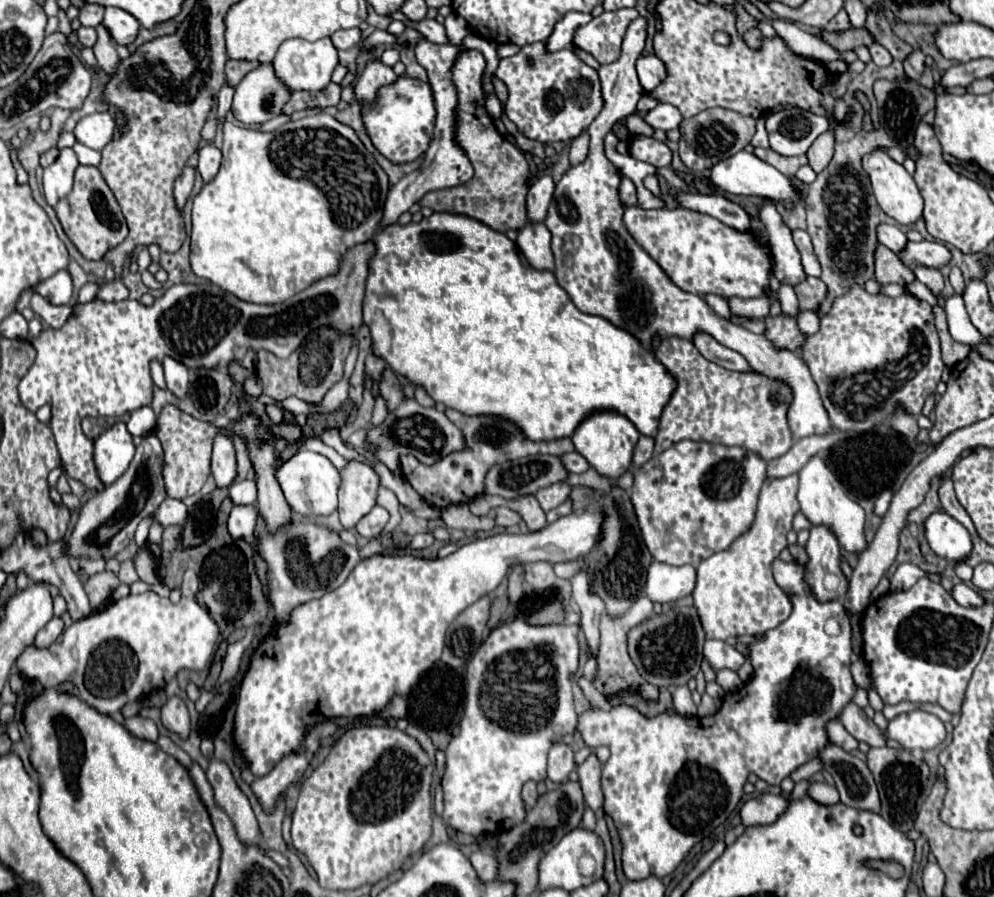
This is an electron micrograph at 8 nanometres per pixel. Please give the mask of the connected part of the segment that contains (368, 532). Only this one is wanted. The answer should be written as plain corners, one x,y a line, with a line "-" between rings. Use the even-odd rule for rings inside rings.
375,506
365,518
359,520
357,532
363,538
375,538
379,532
383,532
387,522
389,522
389,512
385,508
381,508
381,506

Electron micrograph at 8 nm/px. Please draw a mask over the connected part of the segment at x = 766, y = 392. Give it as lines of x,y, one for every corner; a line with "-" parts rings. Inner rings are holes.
677,336
663,338
653,354
677,378
677,390
663,410
655,436
655,452
663,452
681,440
741,446
767,462
789,452
793,444
793,434
787,424
791,390
785,384
757,372
729,372
705,360
689,340

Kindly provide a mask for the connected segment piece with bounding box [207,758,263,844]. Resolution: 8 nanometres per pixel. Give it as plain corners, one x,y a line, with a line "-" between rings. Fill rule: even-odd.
211,758
209,768
207,768
207,780
213,786
217,804
233,820
237,828
237,836
243,840
243,844
263,844
249,798
237,786
229,766
223,760

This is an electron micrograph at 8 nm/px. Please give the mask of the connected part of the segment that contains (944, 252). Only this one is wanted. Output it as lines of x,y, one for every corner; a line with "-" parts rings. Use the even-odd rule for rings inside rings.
923,240
923,242
907,242
903,252
899,252
899,258
909,268
915,268
915,266
941,268
943,264
949,264
951,254
949,254
947,246
943,246
939,242

